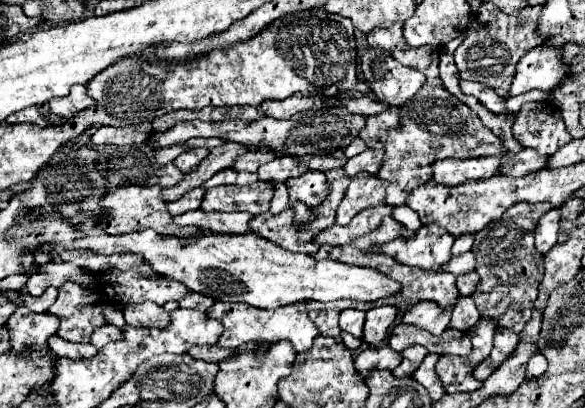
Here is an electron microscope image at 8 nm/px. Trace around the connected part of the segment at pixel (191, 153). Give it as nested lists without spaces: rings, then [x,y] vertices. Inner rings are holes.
[[[197,148],[197,150],[187,150],[185,154],[181,154],[177,160],[175,160],[175,166],[179,170],[183,170],[185,174],[193,168],[197,168],[197,164],[201,164],[205,160],[205,156],[209,154],[207,148]]]

